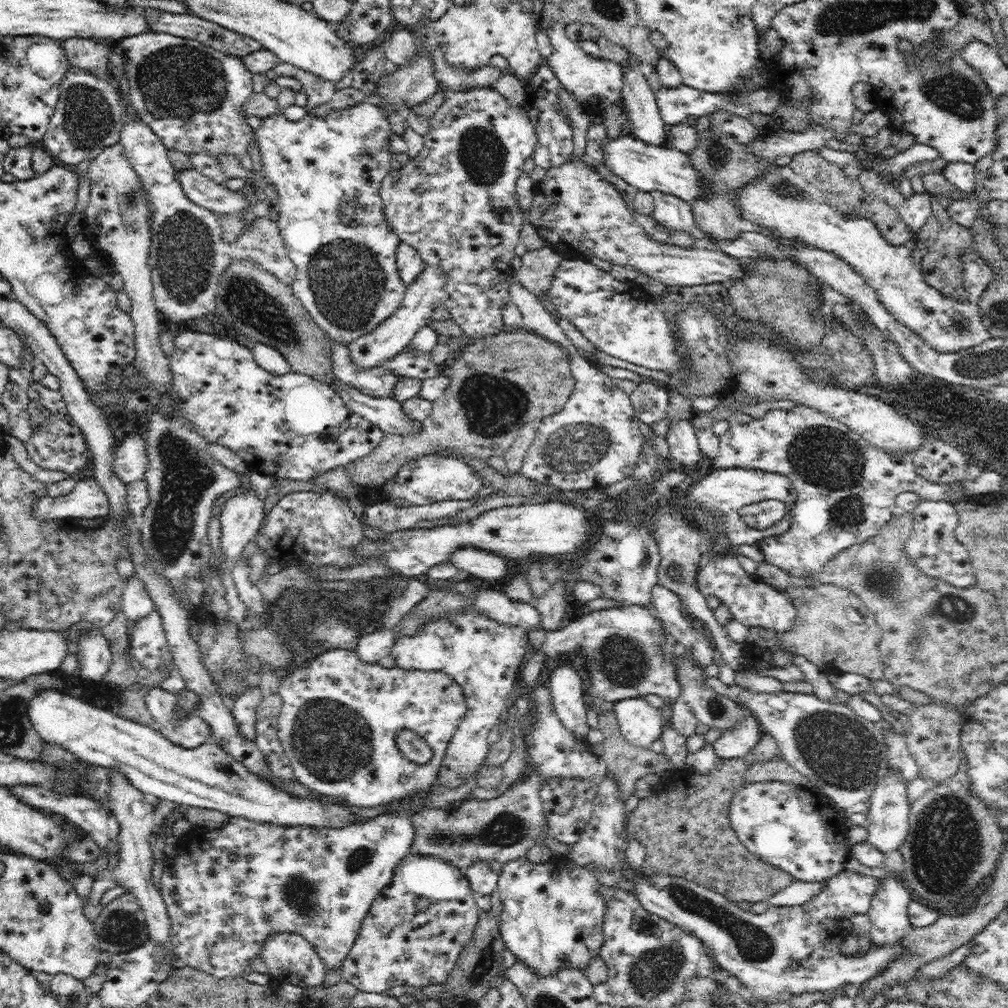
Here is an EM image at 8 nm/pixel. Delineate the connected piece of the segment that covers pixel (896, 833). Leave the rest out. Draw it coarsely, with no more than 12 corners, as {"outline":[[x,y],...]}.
{"outline":[[898,771],[878,780],[864,826],[886,854],[908,836],[908,785]]}

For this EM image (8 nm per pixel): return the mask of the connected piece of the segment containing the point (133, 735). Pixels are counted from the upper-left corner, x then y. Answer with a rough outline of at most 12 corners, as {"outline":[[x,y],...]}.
{"outline":[[44,689],[39,736],[154,800],[293,827],[356,810],[288,794],[212,736],[173,744]]}

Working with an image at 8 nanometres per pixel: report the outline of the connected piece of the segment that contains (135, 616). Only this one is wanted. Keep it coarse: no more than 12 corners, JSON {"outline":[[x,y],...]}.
{"outline":[[137,572],[126,579],[121,610],[130,623],[155,604]]}

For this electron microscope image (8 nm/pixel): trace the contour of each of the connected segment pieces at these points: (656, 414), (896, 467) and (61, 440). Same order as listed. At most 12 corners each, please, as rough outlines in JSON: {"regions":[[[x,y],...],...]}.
{"regions":[[[642,382],[629,394],[638,422],[664,418],[670,391]],[[814,408],[731,421],[712,468],[787,476],[788,532],[765,561],[815,577],[876,536],[896,496],[998,493],[942,484]],[[32,383],[26,448],[78,477],[91,452],[59,390]]]}

